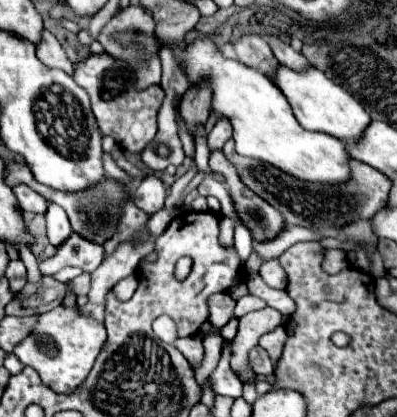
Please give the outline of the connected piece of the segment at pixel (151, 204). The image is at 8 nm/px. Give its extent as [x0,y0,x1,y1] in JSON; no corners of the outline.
[133,173,167,215]

